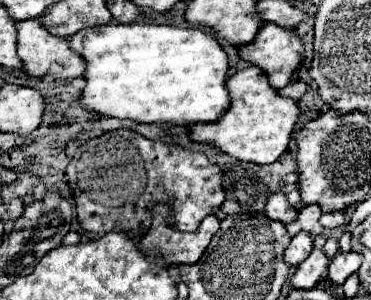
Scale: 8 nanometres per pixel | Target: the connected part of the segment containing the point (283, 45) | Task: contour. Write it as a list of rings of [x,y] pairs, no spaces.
[[[263,23],[257,37],[239,47],[239,55],[263,69],[273,89],[281,89],[293,79],[303,61],[303,41],[293,29]]]

